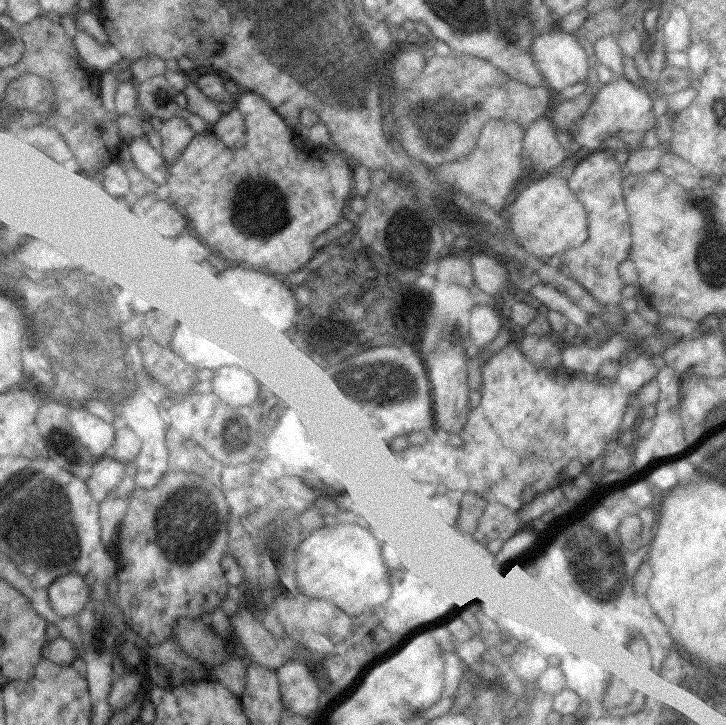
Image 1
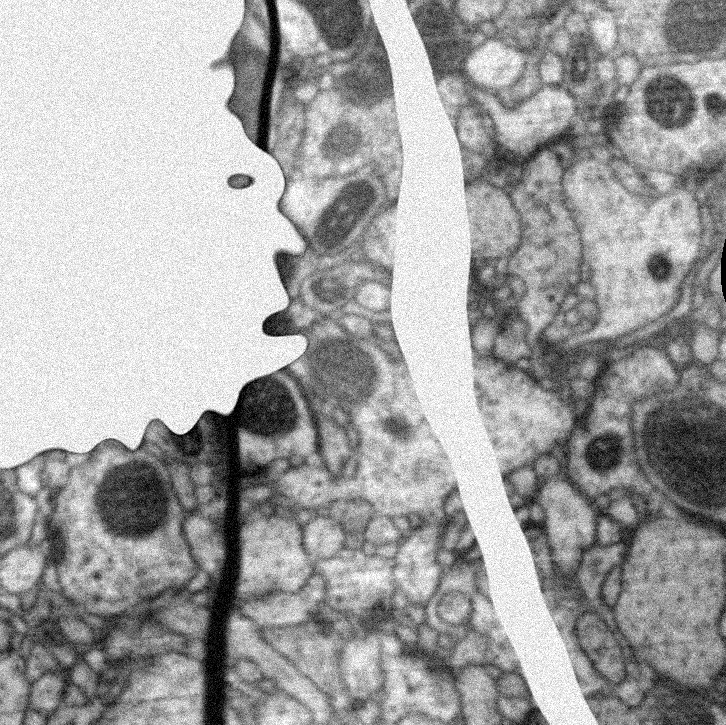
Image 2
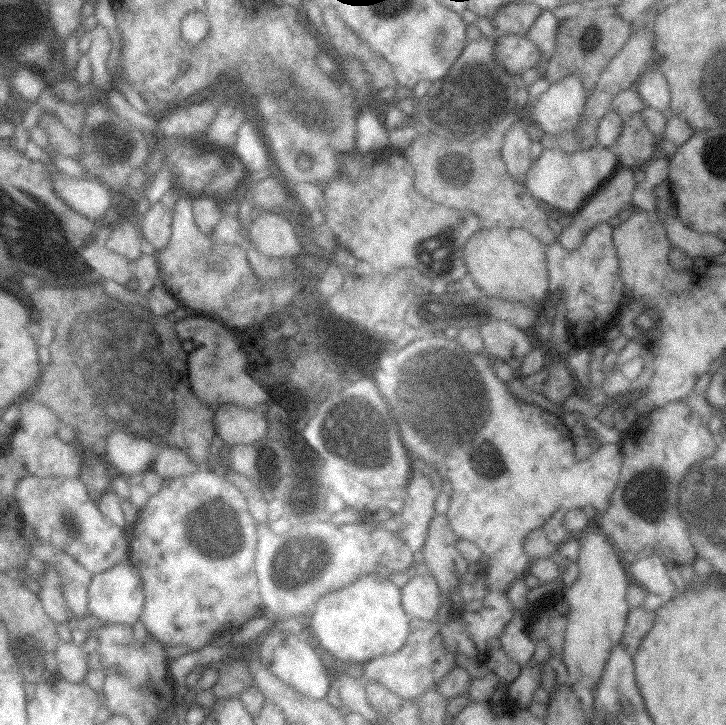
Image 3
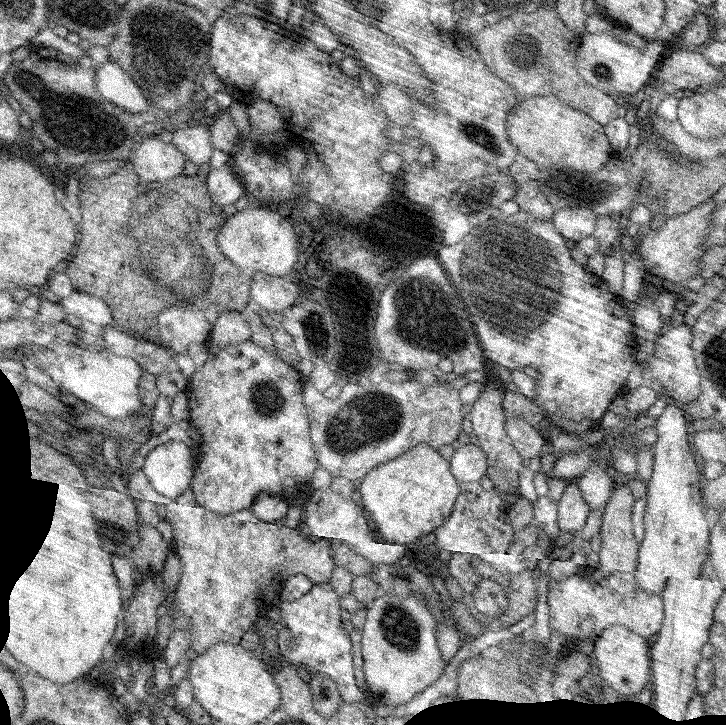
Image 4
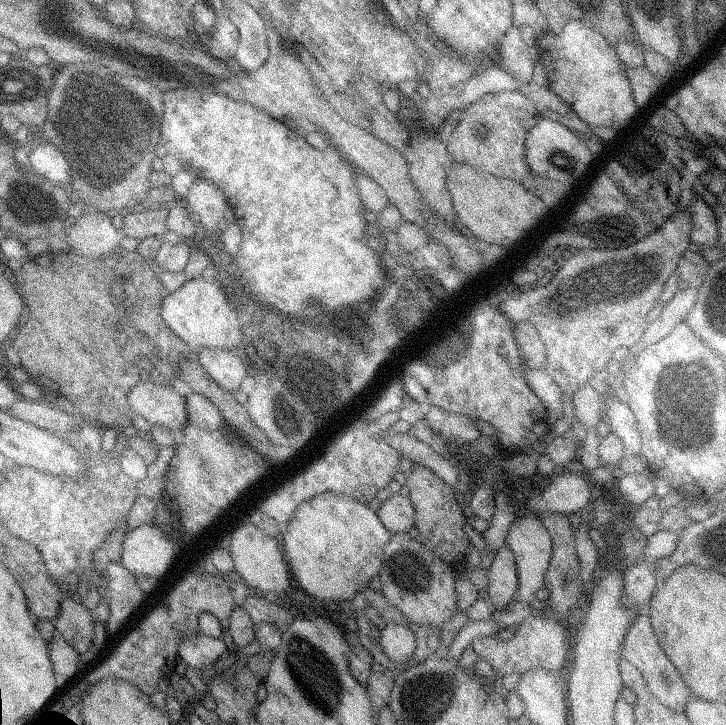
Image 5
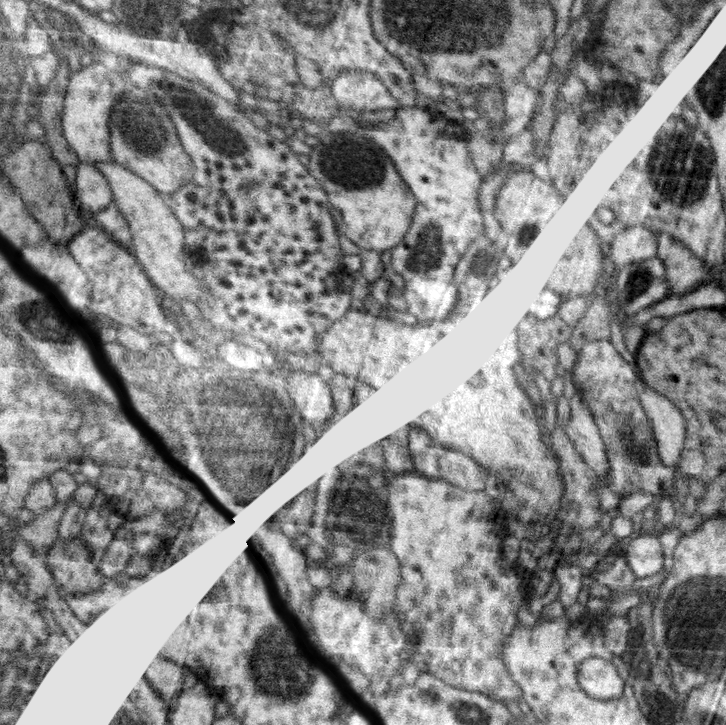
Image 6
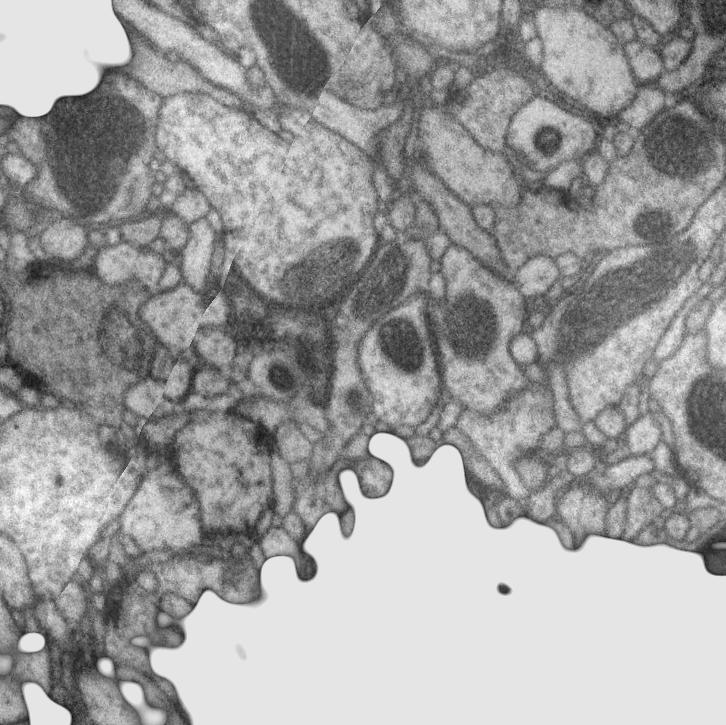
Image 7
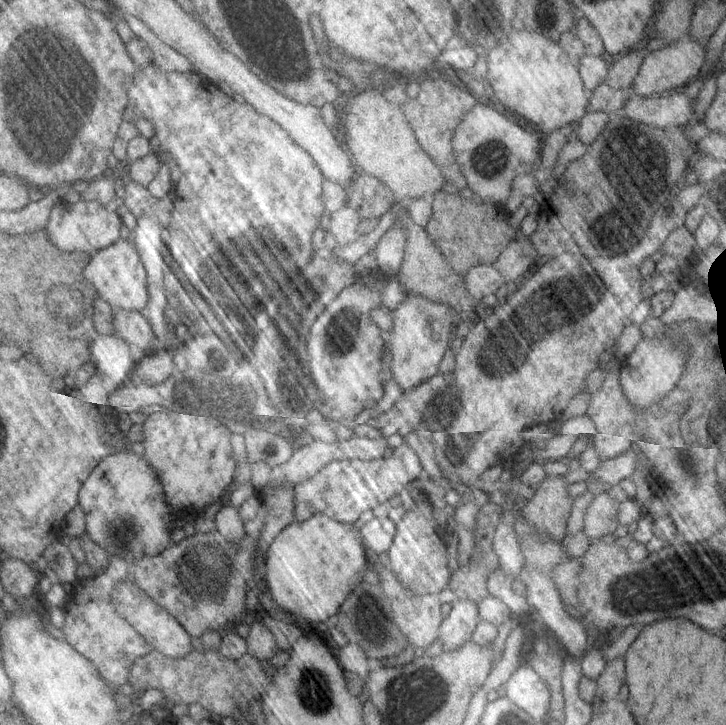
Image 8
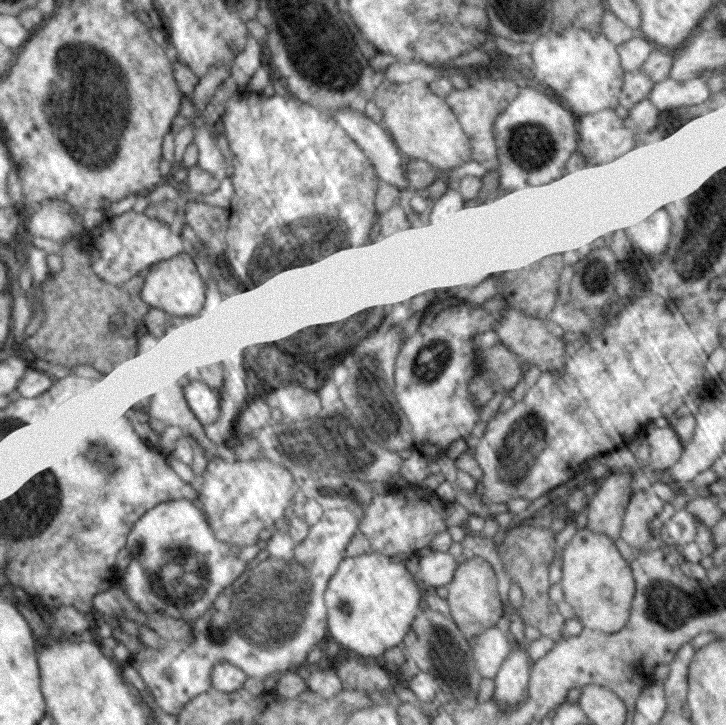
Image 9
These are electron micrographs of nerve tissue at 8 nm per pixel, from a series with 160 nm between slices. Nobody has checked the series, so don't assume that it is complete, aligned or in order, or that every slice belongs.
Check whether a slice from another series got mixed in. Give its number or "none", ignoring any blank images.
6

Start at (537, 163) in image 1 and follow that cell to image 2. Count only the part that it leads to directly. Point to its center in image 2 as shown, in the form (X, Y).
(472, 135)

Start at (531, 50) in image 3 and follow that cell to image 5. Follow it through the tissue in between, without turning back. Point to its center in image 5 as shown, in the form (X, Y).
(471, 21)

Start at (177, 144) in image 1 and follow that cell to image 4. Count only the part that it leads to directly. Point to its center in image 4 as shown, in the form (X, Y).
(224, 137)

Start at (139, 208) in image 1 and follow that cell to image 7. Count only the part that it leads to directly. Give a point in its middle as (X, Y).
(63, 240)

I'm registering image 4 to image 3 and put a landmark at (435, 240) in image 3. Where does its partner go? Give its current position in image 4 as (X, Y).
(494, 121)

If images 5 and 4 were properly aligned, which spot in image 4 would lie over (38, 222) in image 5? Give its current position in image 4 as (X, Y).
(92, 145)

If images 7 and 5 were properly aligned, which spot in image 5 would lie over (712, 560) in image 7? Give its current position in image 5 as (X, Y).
(694, 561)

